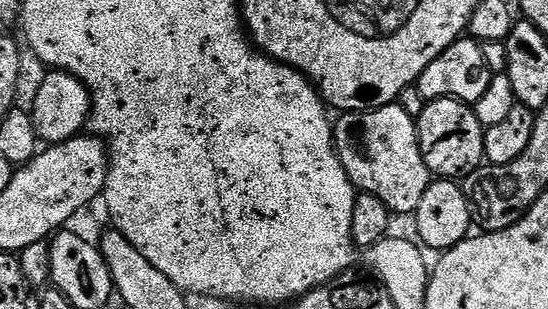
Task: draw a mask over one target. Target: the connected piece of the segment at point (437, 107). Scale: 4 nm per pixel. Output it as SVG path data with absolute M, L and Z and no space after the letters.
M452 97L426 102L417 119L417 128L421 155L432 178L458 182L473 175L473 171L477 171L479 166L484 164L485 127L477 119L474 108L468 102L458 101Z

